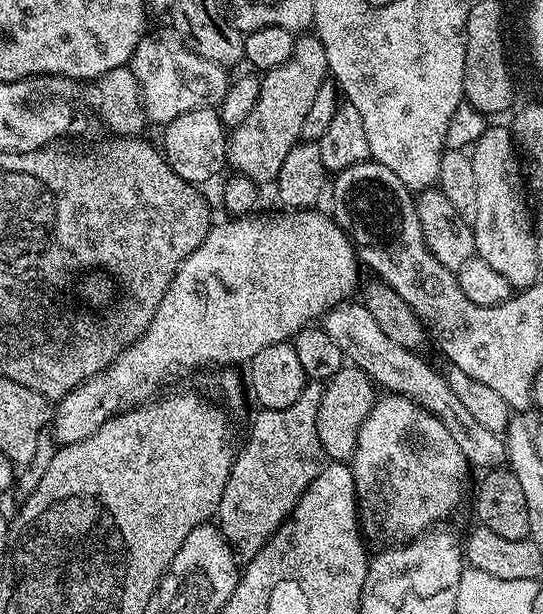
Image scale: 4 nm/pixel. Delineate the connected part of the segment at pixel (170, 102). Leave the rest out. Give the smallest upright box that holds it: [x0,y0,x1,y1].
[128,26,232,126]

